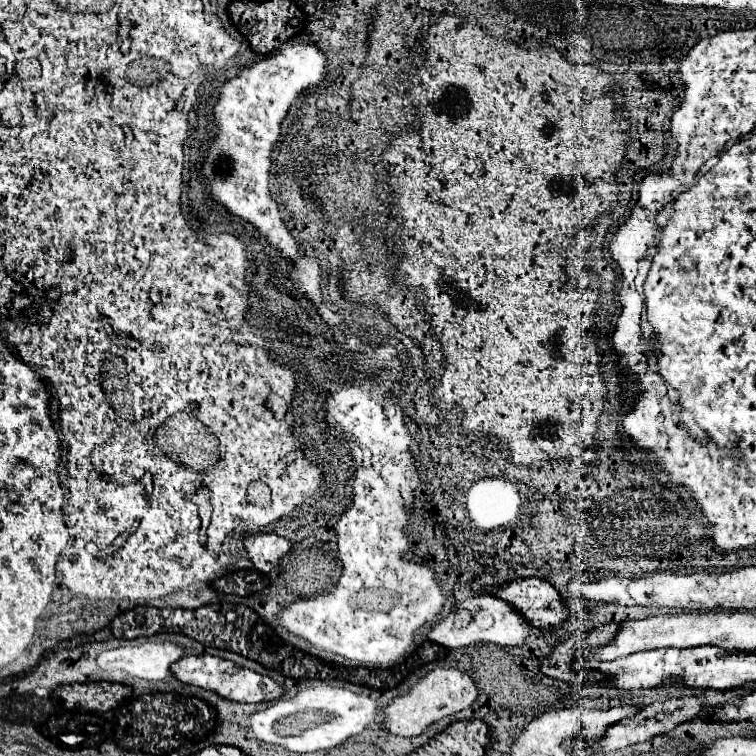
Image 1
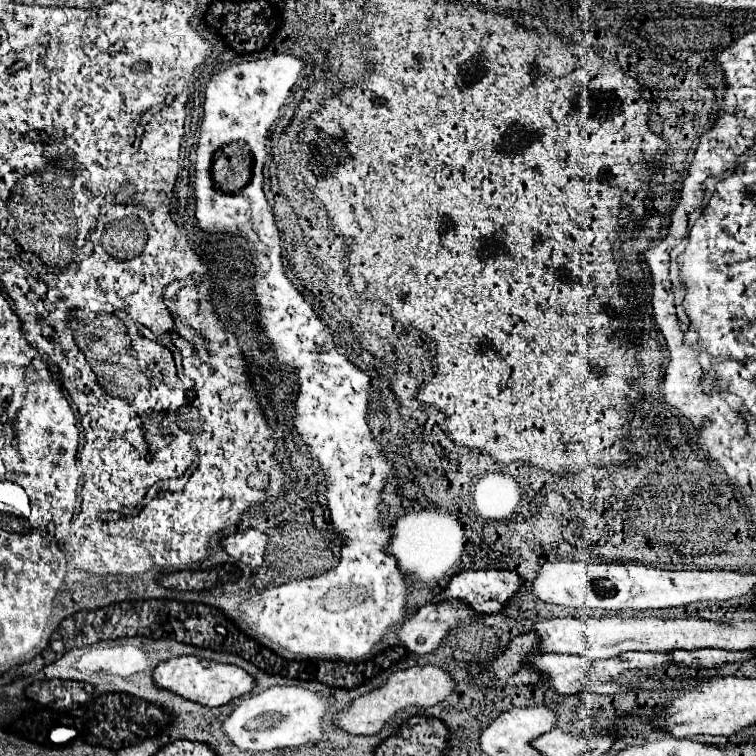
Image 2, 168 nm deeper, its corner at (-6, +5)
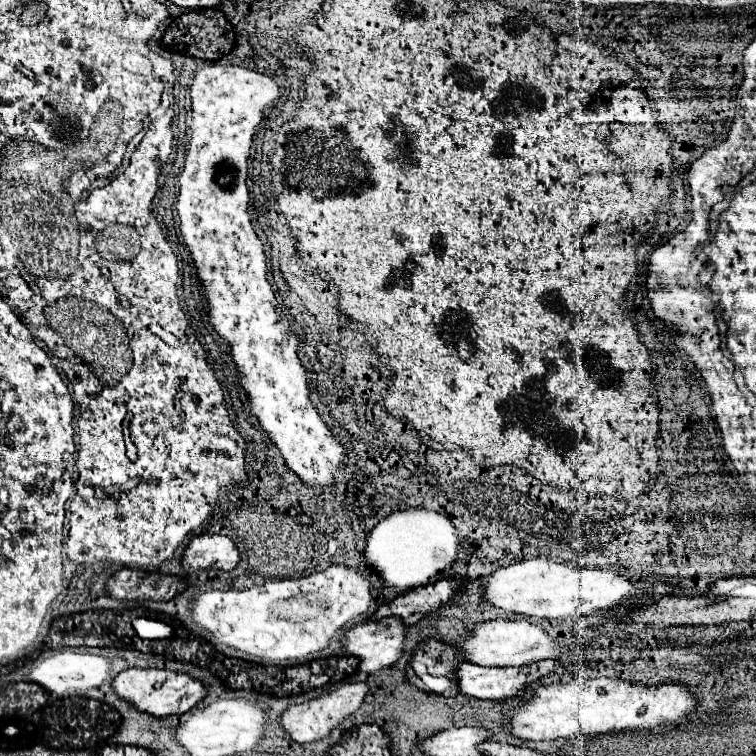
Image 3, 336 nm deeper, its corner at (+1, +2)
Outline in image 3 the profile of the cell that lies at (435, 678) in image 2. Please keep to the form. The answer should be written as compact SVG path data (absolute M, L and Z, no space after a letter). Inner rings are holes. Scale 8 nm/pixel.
M344 683L338 689L328 691L328 693L320 695L320 697L316 697L316 699L310 699L310 701L300 703L300 705L290 705L280 715L280 725L284 727L286 737L290 741L296 741L296 743L318 741L318 739L326 737L332 731L332 727L336 727L346 717L350 717L364 703L366 693L368 693L368 685L366 683Z

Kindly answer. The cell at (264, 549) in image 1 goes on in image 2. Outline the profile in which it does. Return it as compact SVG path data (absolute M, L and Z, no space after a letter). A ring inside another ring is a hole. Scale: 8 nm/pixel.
M245 530L245 532L227 536L223 540L223 548L229 556L233 556L249 566L261 566L265 550L267 550L267 542L269 542L267 534L263 534L259 530Z

